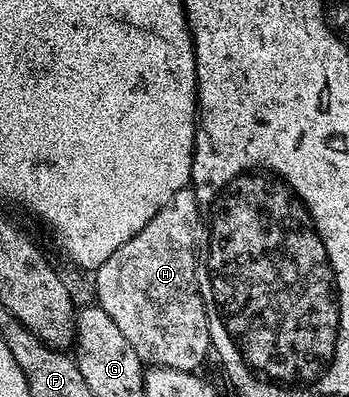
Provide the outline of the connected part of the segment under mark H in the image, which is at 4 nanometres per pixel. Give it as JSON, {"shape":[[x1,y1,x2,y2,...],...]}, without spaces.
{"shape":[[187,188,176,192,176,196,172,196,172,200,168,200,168,204,164,204,164,208,160,208,160,212,156,212,156,216,152,216,152,220,148,220,148,224,144,224,144,228,140,228,140,232,136,232,136,236,132,236,132,240,128,240,128,244,120,244,120,248,116,248,116,252,112,252,112,256,108,256,108,260,104,260,104,264,100,264,100,268,93,271,92,274,94,290,98,293,97,305,102,306,104,312,108,312,108,316,112,316,112,320,116,320,116,328,120,328,120,332,124,332,128,344,132,344,132,348,136,348,143,363,150,366,172,368,189,374,201,371,200,368,205,364,206,357,211,357,212,354,208,320,206,319,207,306,202,302,200,286,196,278,194,282,194,249,198,246,198,222,200,226,200,211,194,199,193,189]]}

